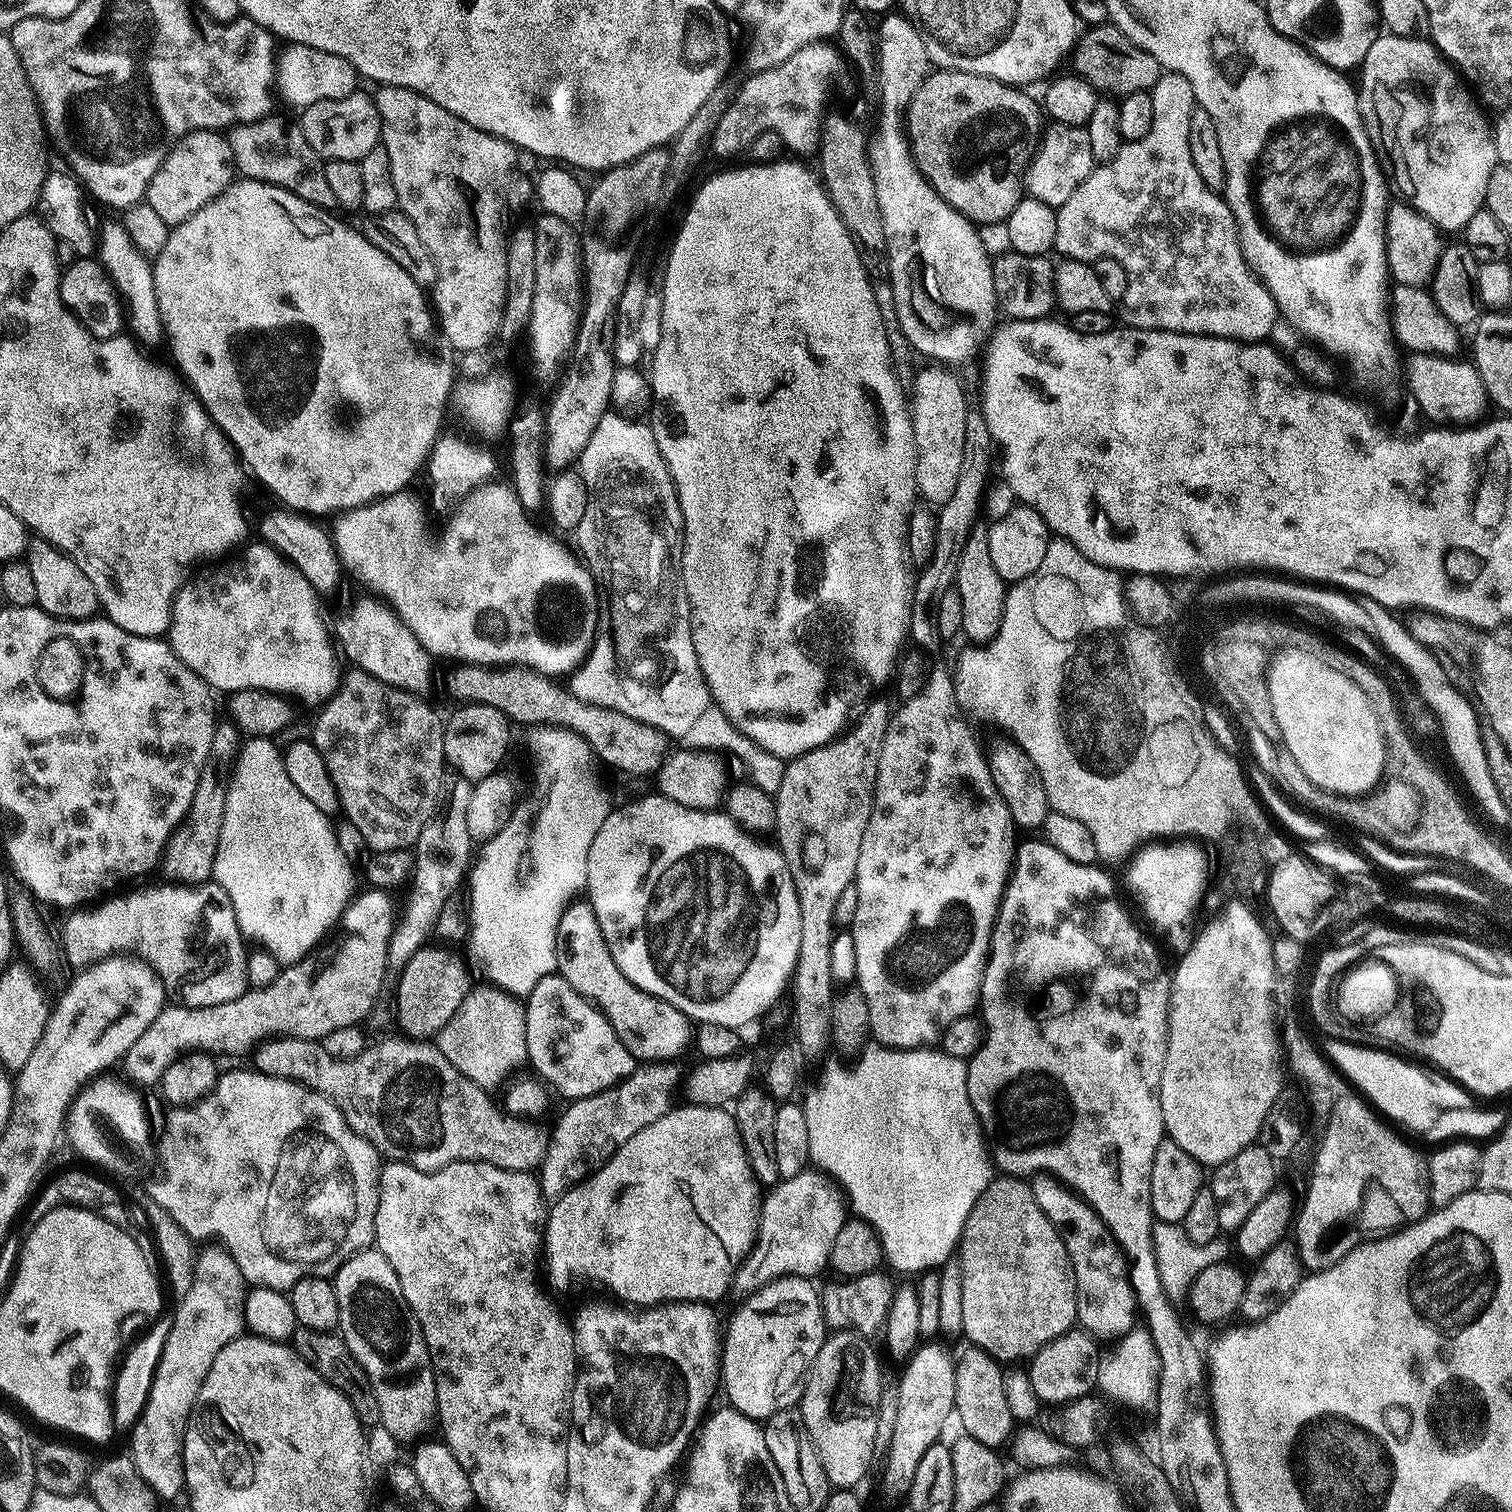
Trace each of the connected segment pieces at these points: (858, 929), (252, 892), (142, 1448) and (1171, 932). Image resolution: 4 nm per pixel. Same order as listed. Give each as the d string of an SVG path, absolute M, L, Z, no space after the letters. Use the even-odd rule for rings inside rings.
M936 668L927 673L922 690L914 698L903 701L892 713L886 738L882 738L878 758L876 792L872 795L870 822L866 822L866 834L862 834L862 850L858 850L858 866L854 881L856 909L852 912L850 934L854 938L856 955L855 983L862 990L868 1007L868 1030L877 1045L885 1048L923 1048L939 1041L940 1035L954 1022L954 1018L969 1015L980 999L980 979L984 976L984 964L988 961L988 945L992 938L992 926L996 923L996 912L1000 898L1010 875L1014 859L1014 825L1002 794L996 792L992 781L992 770L986 752L976 745L972 732L960 721L961 713L954 699L956 682L951 671Z
M254 736L243 741L232 779L228 782L226 810L212 876L215 883L226 890L240 931L245 937L252 939L253 936L259 945L274 954L280 965L287 966L297 964L339 925L340 915L354 895L354 864L338 846L333 821L325 812L318 810L306 794L300 793L290 778L286 778L284 758L281 749L276 749L276 742L266 736Z
M223 1250L217 1252L201 1251L196 1257L196 1273L192 1288L179 1297L176 1314L171 1317L169 1337L166 1338L156 1373L153 1375L149 1388L148 1401L145 1402L144 1412L130 1429L132 1449L130 1455L138 1474L148 1484L152 1495L161 1501L172 1500L176 1495L185 1491L184 1486L184 1432L188 1428L188 1418L198 1398L198 1390L202 1382L206 1382L206 1374L210 1374L210 1366L214 1366L214 1358L222 1346L237 1340L245 1331L244 1327L244 1297L246 1281L238 1270L234 1258Z
M1156 842L1135 853L1128 868L1128 884L1144 916L1164 936L1176 940L1184 932L1204 890L1208 864L1200 848L1166 848Z

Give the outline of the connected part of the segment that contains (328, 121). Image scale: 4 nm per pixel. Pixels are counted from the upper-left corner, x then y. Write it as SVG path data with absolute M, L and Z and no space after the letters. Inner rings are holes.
M363 91L351 92L346 98L318 102L299 113L298 123L306 142L325 161L354 160L360 161L370 154L376 144L381 143L380 115L376 101L371 95L363 96Z

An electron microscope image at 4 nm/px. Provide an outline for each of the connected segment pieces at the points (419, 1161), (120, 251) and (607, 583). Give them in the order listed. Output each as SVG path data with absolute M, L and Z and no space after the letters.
M278 1036L275 1038L268 1038L256 1045L254 1051L251 1053L254 1063L255 1071L266 1074L267 1076L277 1076L278 1078L286 1078L287 1080L299 1080L300 1083L308 1085L313 1088L315 1092L320 1092L324 1096L329 1096L330 1099L338 1106L340 1113L346 1118L348 1125L359 1132L361 1136L365 1136L381 1157L387 1158L392 1162L399 1162L402 1164L409 1164L423 1172L437 1172L439 1168L450 1166L459 1160L481 1160L487 1164L493 1164L499 1168L506 1170L514 1170L515 1172L532 1172L539 1169L540 1164L544 1160L544 1152L548 1148L548 1136L536 1126L535 1123L527 1122L522 1118L515 1118L505 1114L499 1107L498 1109L492 1105L492 1100L485 1089L479 1088L474 1081L466 1078L458 1069L450 1062L450 1058L446 1058L442 1054L439 1046L432 1042L419 1042L413 1040L384 1040L377 1046L373 1052L368 1052L365 1056L356 1056L353 1060L335 1060L330 1053L323 1047L323 1043L315 1040L303 1040L297 1036Z
M119 219L108 220L98 228L98 259L100 267L112 281L117 296L122 301L126 313L126 328L141 345L156 344L165 339L164 323L158 310L158 298L154 290L154 274L149 257L140 252L138 246L130 240L130 234Z
M609 414L594 426L594 434L590 434L590 442L586 442L586 450L582 450L578 461L578 471L582 482L586 482L586 514L582 514L582 522L574 533L576 544L580 547L579 555L586 565L598 588L598 619L596 622L596 635L588 655L578 668L571 673L570 691L578 698L582 698L588 704L597 704L603 708L619 708L630 718L638 722L646 722L650 726L663 732L669 738L679 738L699 717L702 712L713 703L712 693L708 691L708 683L702 674L702 666L698 662L698 654L694 650L694 638L692 637L692 607L686 594L686 586L681 580L680 552L684 546L684 519L680 513L680 503L676 487L672 481L670 470L658 450L658 442L654 442L654 434L647 423L639 424L636 420L627 420L624 416Z

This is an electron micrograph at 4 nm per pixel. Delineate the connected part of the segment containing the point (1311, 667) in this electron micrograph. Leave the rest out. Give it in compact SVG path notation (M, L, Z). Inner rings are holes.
M1281 651L1271 665L1269 684L1270 702L1274 706L1272 718L1276 720L1294 762L1298 762L1302 774L1306 774L1312 784L1335 796L1360 798L1371 793L1381 783L1388 758L1382 726L1366 694L1362 694L1362 690L1358 690L1358 686L1354 686L1354 682L1346 678L1346 674L1338 674L1337 670L1332 670L1308 654Z

